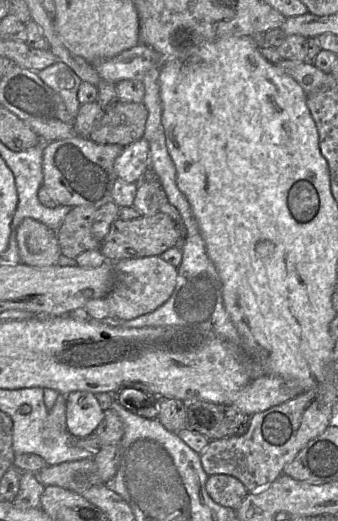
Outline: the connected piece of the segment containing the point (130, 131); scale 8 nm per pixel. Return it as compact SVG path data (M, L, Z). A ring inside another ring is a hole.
M118 101L105 112L89 135L98 144L118 144L126 147L145 132L148 110L143 102Z

